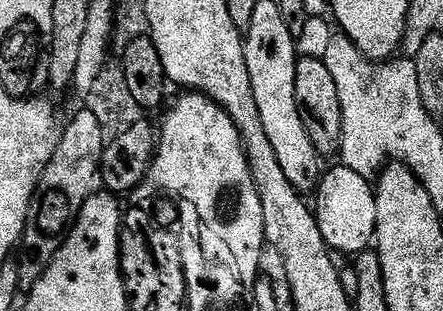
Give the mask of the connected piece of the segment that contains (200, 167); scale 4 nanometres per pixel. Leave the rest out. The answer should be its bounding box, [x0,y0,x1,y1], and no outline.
[146,95,265,286]

